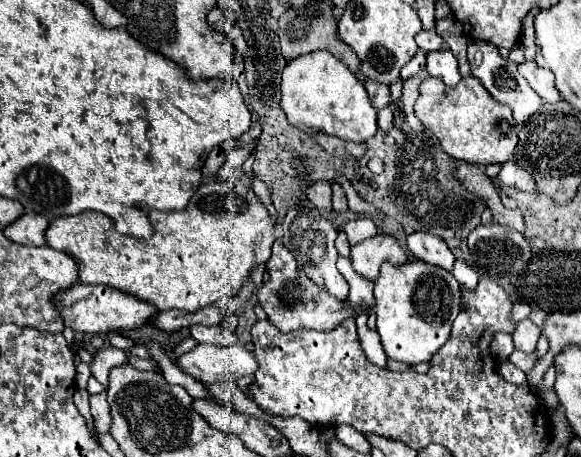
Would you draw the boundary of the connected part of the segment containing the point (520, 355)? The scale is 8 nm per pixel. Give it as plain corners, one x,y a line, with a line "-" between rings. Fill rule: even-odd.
514,351
512,355
510,355
510,361
516,365
516,367
520,367
524,373
528,373
534,365
536,365
536,361
538,361
538,357
536,357
536,353
524,353
524,351

